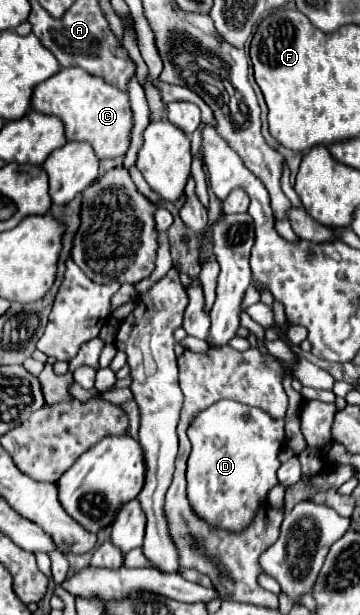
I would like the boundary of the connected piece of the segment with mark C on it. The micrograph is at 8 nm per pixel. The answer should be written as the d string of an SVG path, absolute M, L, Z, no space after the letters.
M60 69L56 75L42 81L32 93L32 109L58 117L64 123L66 139L90 143L98 159L120 157L128 151L128 133L132 127L128 93L112 89L112 85L106 85L106 81L86 73L84 69Z

